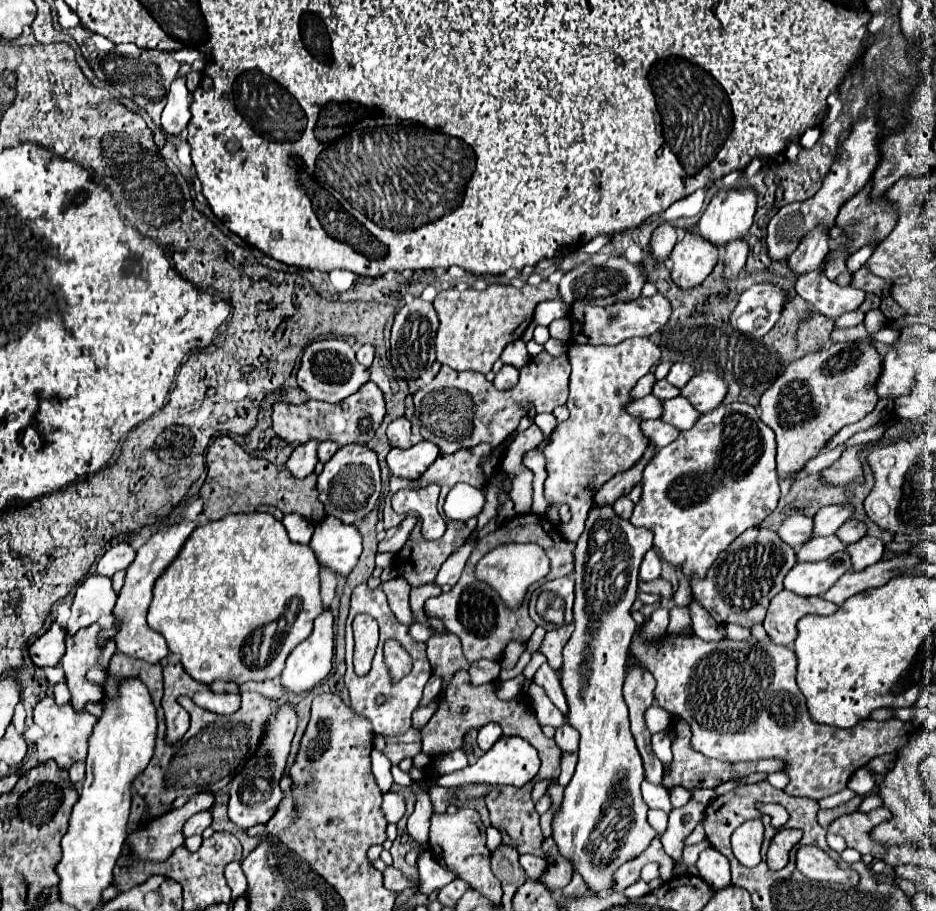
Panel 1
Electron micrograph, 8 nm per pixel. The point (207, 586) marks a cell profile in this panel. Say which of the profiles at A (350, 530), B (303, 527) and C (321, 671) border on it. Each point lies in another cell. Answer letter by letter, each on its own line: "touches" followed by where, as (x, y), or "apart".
A: touches (315, 555)
B: touches (290, 537)
C: touches (301, 642)

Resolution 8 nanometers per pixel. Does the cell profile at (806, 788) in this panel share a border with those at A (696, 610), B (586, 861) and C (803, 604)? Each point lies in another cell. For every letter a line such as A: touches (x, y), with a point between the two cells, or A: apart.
A: touches (707, 640)
B: touches (629, 645)
C: touches (779, 644)

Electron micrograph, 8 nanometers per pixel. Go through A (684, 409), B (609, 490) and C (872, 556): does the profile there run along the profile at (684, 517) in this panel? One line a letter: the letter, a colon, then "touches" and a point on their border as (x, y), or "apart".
A: touches (692, 425)
B: touches (646, 465)
C: apart

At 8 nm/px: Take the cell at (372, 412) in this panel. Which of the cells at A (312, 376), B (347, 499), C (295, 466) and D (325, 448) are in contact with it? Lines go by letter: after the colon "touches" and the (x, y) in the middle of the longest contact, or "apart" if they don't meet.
A: touches (342, 399)
B: touches (353, 443)
C: touches (307, 440)
D: touches (331, 441)

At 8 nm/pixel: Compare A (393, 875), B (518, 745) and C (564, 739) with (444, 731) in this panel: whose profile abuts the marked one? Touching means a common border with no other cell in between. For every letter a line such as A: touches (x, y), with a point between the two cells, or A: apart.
A: apart
B: touches (532, 746)
C: touches (557, 746)

